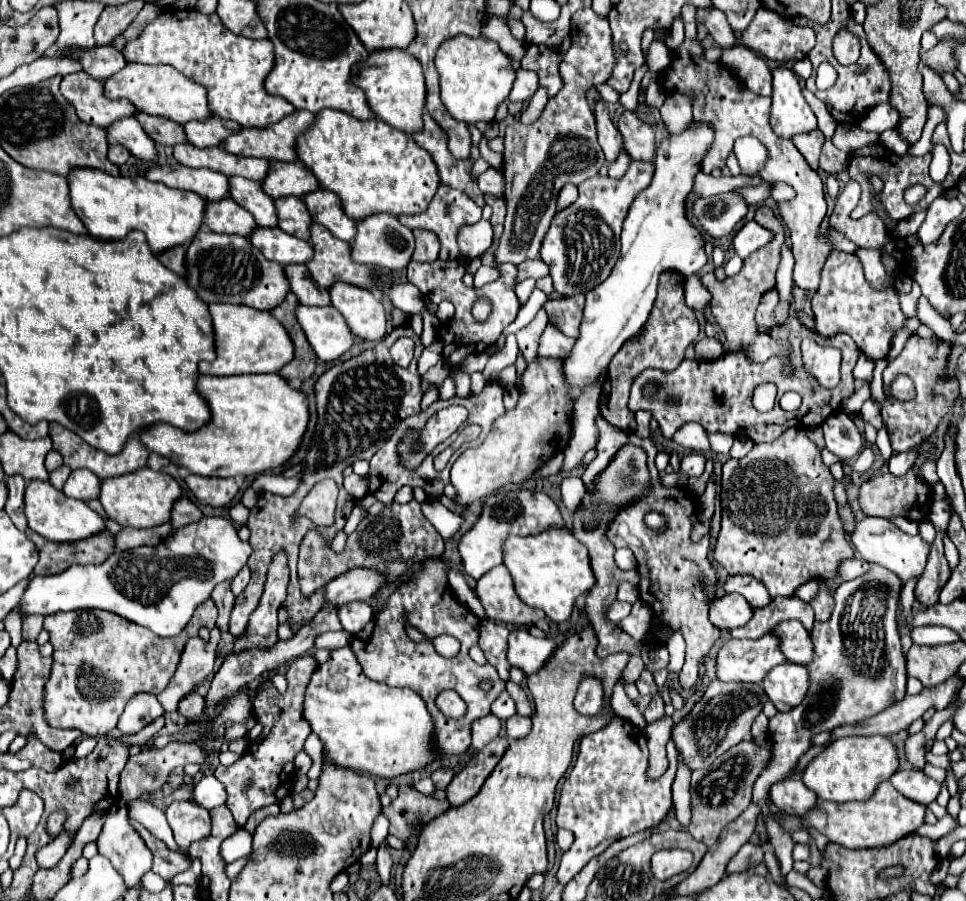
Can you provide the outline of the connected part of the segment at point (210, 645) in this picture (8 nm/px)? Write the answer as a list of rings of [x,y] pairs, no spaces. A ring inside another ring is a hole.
[[[213,628],[209,642],[203,642],[199,636],[187,642],[183,650],[183,658],[179,662],[179,670],[175,672],[171,686],[167,686],[167,690],[163,690],[163,694],[157,696],[165,712],[175,712],[179,700],[187,696],[199,682],[203,682],[213,672],[215,648],[219,638],[221,638],[219,630]]]

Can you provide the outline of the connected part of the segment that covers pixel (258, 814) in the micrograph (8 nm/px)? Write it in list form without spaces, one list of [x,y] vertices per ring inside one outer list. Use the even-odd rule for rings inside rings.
[[[271,804],[271,806],[265,806],[265,808],[259,808],[259,810],[255,810],[249,818],[247,818],[247,822],[243,824],[243,830],[247,830],[247,832],[253,832],[255,828],[257,828],[257,824],[265,818],[265,816],[269,816],[269,814],[277,814],[279,812],[279,806],[277,804]]]

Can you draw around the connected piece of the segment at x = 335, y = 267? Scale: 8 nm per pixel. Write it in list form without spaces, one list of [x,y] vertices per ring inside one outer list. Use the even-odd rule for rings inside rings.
[[[313,224],[311,228],[311,244],[313,244],[313,250],[315,250],[315,256],[313,260],[307,264],[307,268],[311,270],[311,276],[313,280],[323,286],[323,288],[329,288],[331,284],[335,282],[347,282],[347,284],[355,284],[355,286],[361,286],[365,290],[373,290],[377,294],[383,294],[387,290],[391,290],[393,286],[393,272],[387,270],[387,268],[381,268],[381,266],[371,266],[371,264],[357,264],[351,260],[351,244],[349,242],[343,242],[339,238],[335,238],[325,226],[321,224]]]

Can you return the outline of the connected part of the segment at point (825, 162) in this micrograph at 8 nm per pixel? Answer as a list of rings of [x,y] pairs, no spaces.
[[[823,148],[821,152],[821,170],[827,174],[839,174],[847,170],[847,156],[837,156],[837,148]]]

